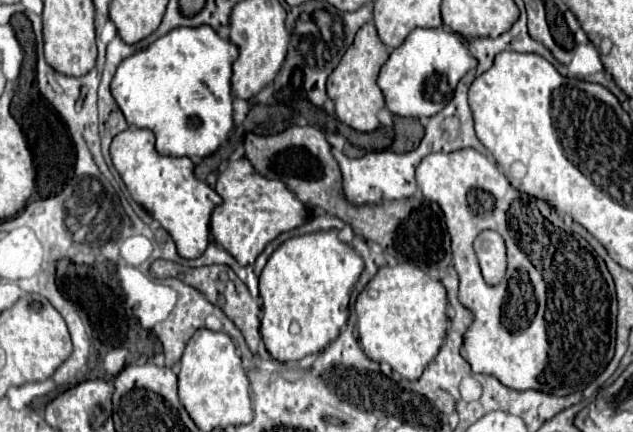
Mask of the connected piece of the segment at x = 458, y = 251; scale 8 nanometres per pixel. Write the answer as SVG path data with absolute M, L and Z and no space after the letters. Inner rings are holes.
M475 149L427 155L415 171L415 181L423 197L437 203L445 215L447 231L451 235L453 269L459 275L457 299L473 313L473 323L469 325L461 347L461 355L471 365L473 373L493 375L505 387L515 391L533 389L559 397L583 391L597 375L603 373L607 363L613 359L617 319L617 297L613 279L591 245L583 237L575 237L563 225L559 227L559 223L549 221L541 213L537 199L513 189L501 169L489 157L481 155ZM485 229L497 231L507 243L509 285L483 285L479 263L473 251L473 239ZM545 271L549 271L549 285L543 279ZM553 281L559 281L559 301L547 301L547 291L551 289Z

